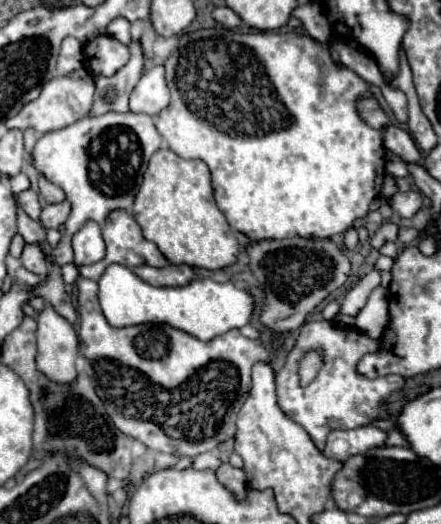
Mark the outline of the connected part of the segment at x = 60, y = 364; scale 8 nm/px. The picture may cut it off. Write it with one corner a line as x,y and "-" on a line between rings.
50,305
38,315
38,371
42,371
54,383
74,383
78,337
72,325
62,319

